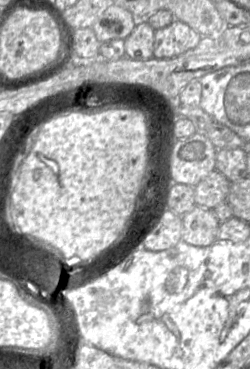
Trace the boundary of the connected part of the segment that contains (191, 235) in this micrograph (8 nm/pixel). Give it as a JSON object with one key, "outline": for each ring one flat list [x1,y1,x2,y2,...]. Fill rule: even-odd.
{"outline":[[196,205,191,211,182,215,182,240,186,243,207,247,217,241,217,234,221,222,213,209]]}

